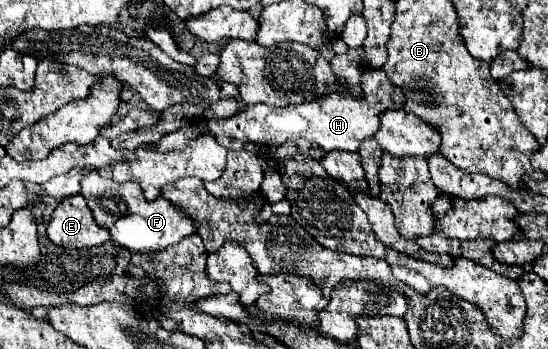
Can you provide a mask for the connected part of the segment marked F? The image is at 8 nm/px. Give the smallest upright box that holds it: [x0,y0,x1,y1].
[81,171,195,253]

